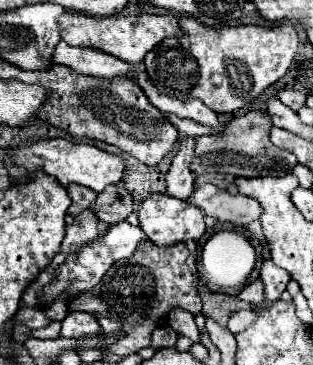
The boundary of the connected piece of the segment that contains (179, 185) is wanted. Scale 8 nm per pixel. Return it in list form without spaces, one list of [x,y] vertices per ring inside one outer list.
[[[185,137],[181,142],[181,150],[175,156],[167,176],[165,176],[165,184],[167,184],[167,194],[187,200],[193,192],[193,174],[189,170],[189,164],[195,157],[195,137]]]

